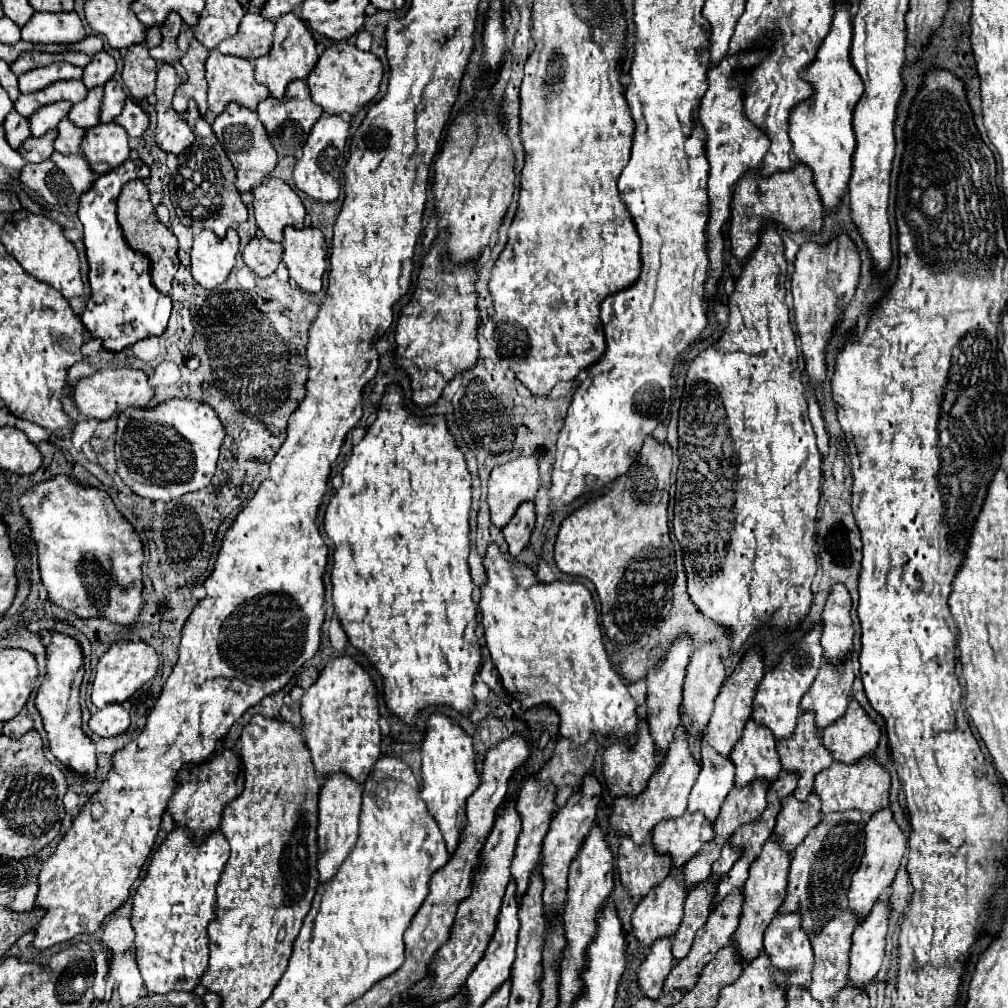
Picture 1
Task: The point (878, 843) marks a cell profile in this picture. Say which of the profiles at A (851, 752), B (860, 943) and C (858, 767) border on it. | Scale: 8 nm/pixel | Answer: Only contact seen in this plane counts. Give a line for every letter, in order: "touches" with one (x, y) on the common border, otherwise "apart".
A: apart
B: touches (870, 909)
C: touches (879, 809)

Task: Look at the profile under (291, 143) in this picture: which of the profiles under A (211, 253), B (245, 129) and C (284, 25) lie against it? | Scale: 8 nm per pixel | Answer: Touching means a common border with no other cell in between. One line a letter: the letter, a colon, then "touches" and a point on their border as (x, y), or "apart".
A: apart
B: touches (267, 134)
C: touches (285, 88)

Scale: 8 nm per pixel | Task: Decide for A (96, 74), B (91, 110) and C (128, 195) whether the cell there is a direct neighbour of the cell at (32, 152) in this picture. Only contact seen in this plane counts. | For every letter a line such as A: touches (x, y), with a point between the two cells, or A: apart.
A: apart
B: apart
C: apart

